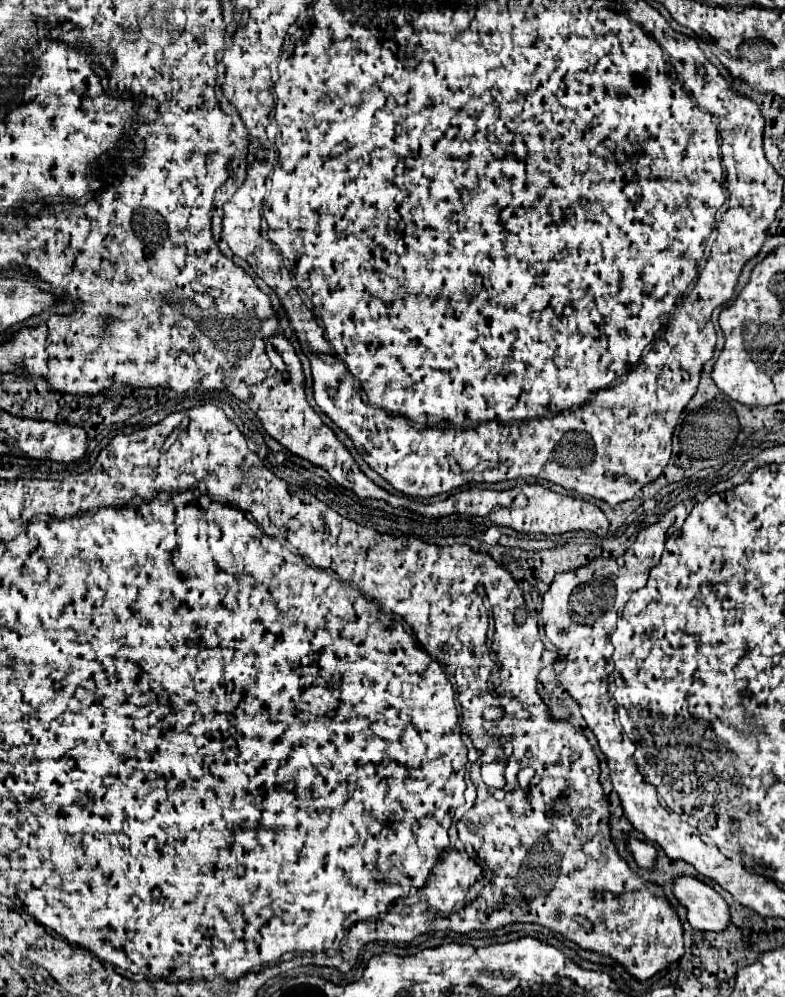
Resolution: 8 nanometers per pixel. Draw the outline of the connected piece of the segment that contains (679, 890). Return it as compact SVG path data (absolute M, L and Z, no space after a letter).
M682 876L674 884L674 896L688 910L688 922L694 930L720 932L730 924L730 914L724 898L710 886L692 876Z

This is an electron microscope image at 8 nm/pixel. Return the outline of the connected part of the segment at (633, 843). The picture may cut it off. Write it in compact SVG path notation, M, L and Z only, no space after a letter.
M628 836L628 848L630 852L634 854L636 862L642 866L642 868L652 868L654 866L654 860L656 860L656 850L650 842L644 842L644 840L638 840L638 838L632 838Z

